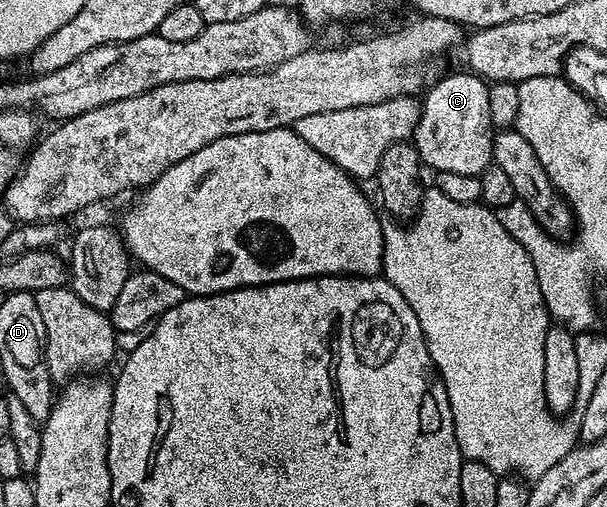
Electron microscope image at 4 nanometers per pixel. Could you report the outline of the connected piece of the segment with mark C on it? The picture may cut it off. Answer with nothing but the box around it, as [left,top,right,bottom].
[414,71,494,177]

